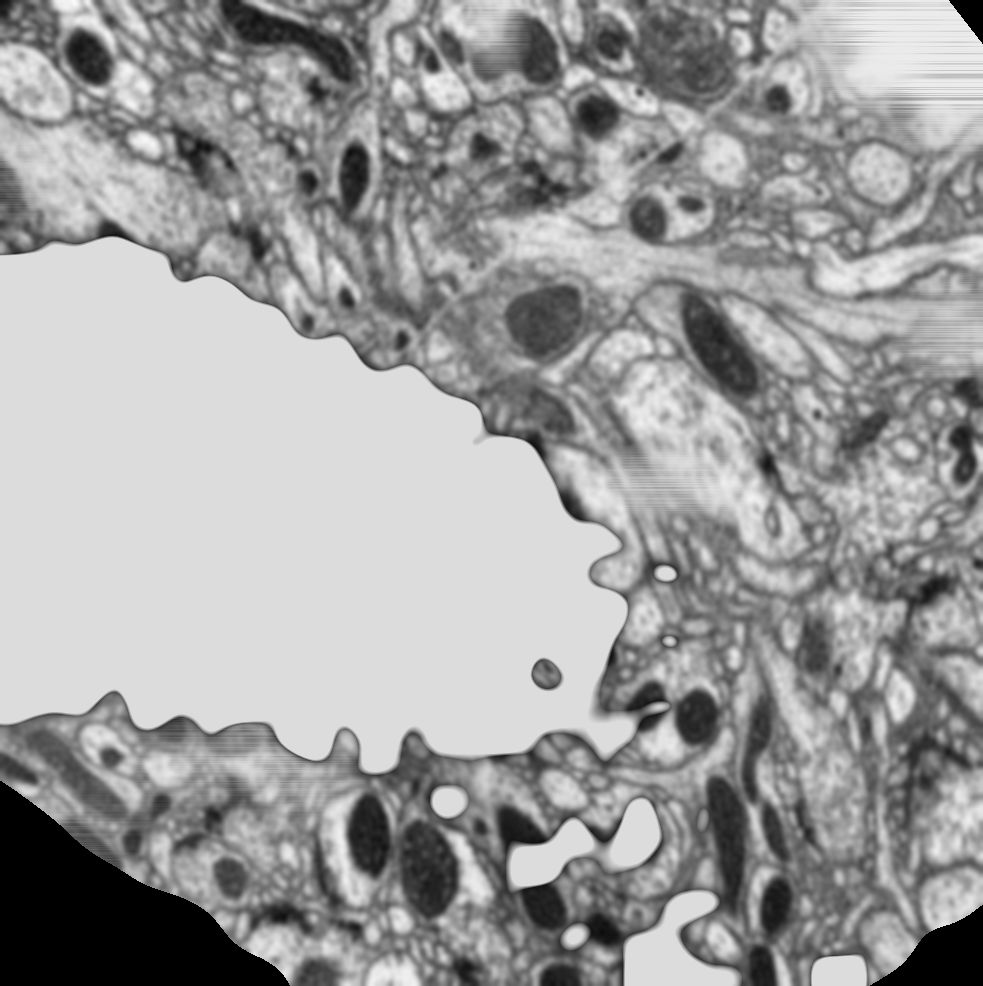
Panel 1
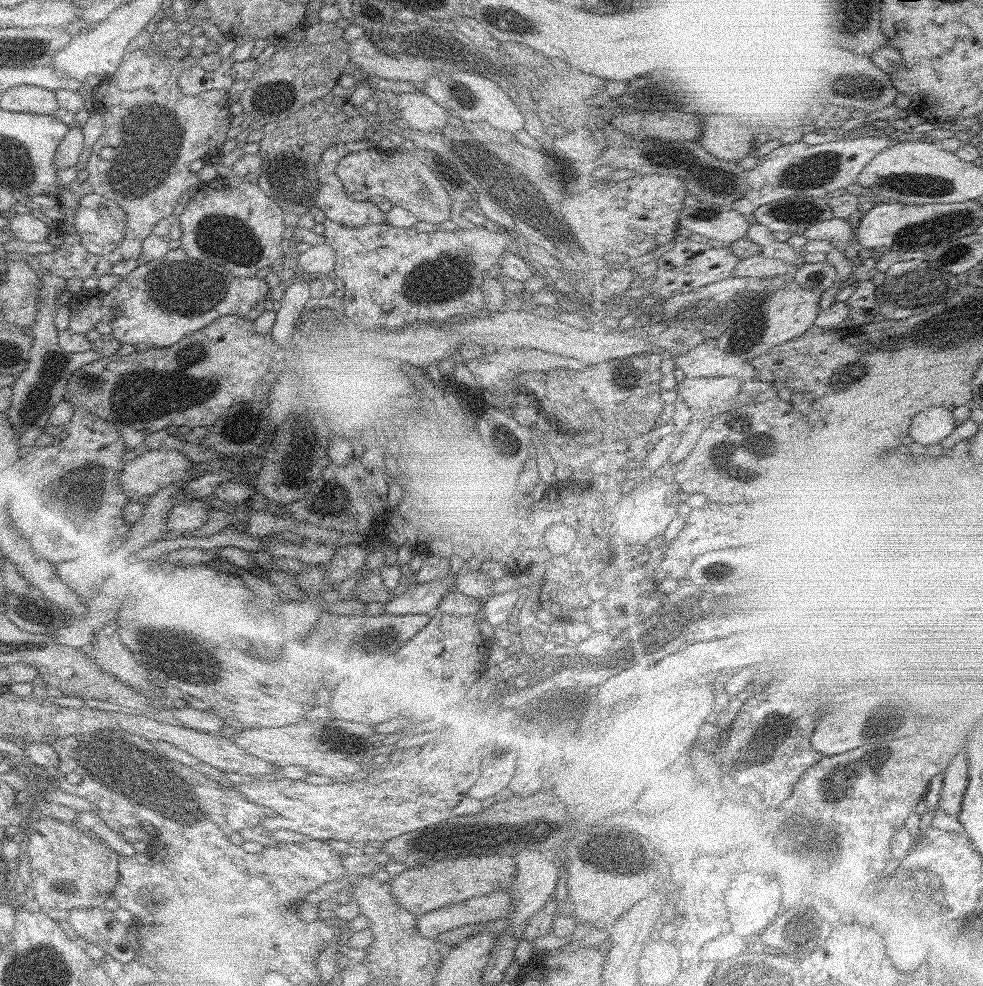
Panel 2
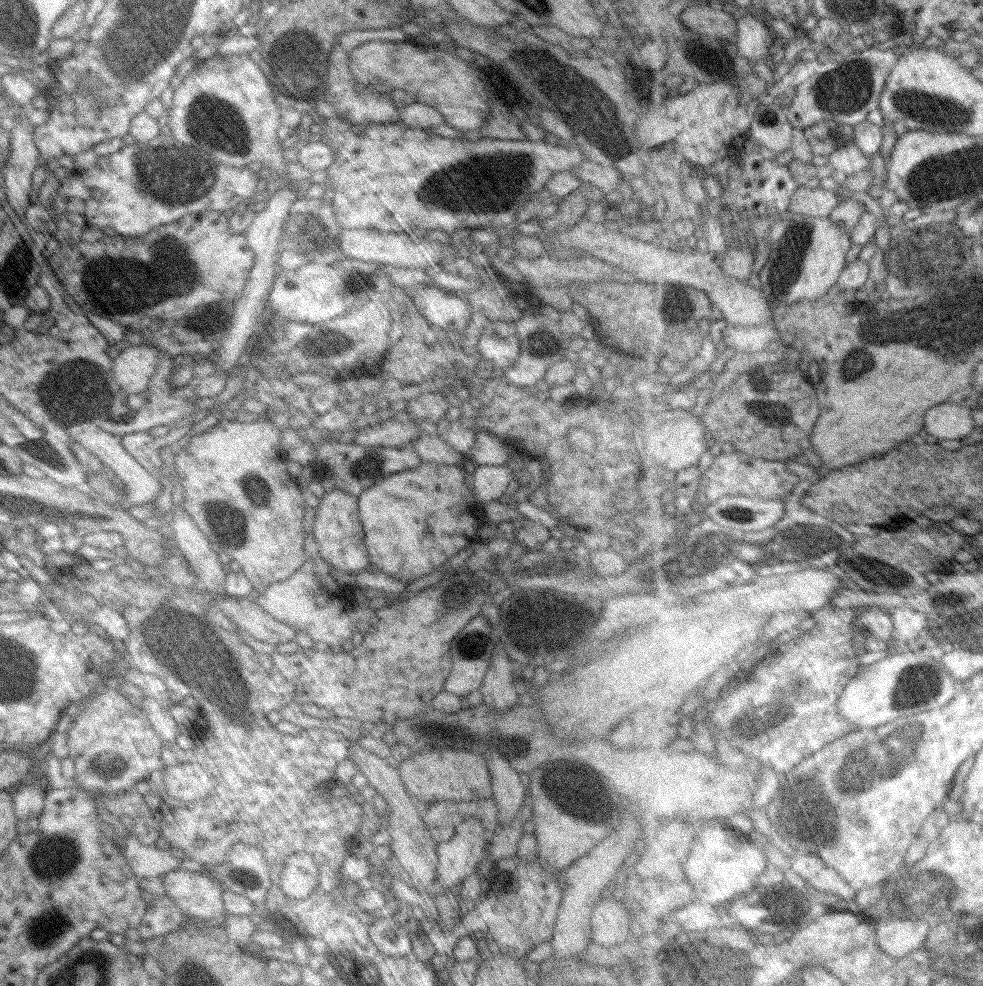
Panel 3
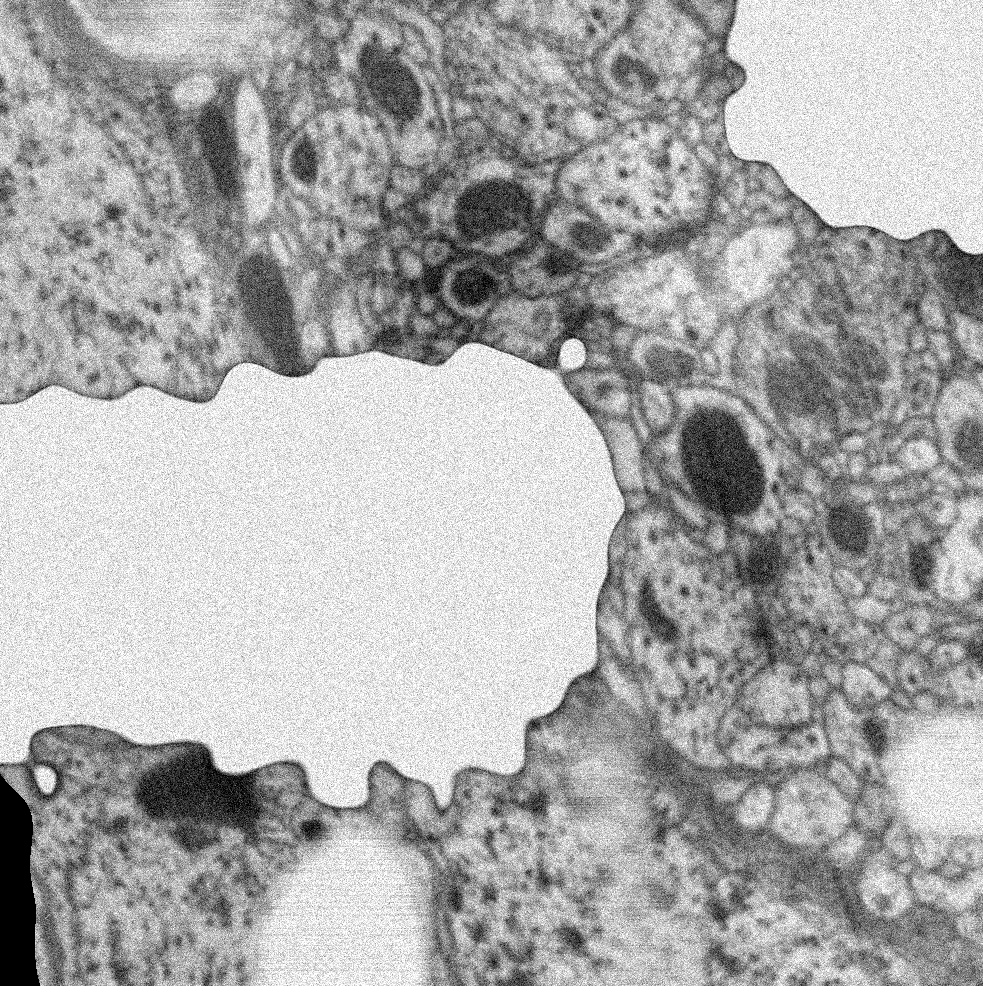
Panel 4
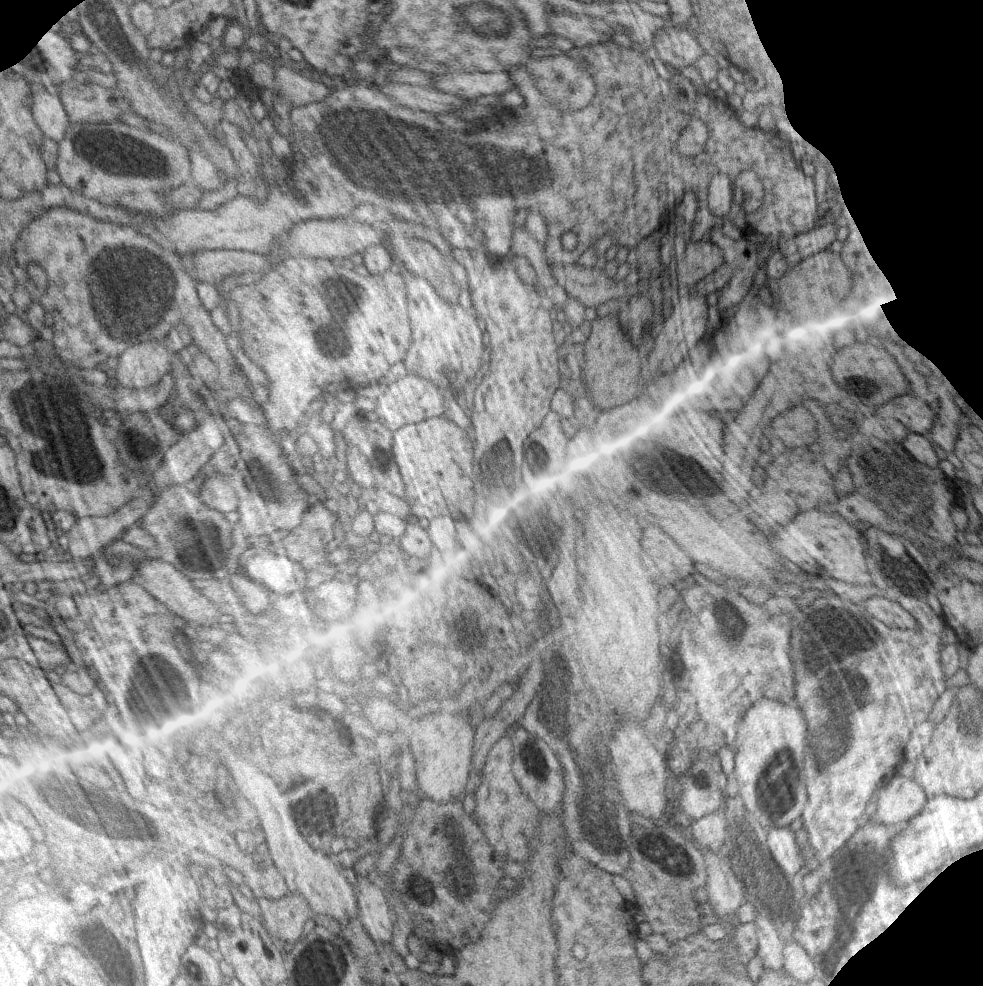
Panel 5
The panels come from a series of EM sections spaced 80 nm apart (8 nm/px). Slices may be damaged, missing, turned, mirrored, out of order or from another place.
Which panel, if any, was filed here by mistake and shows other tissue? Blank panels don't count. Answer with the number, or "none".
4

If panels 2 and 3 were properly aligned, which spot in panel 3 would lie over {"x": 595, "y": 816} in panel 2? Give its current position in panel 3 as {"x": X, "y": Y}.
{"x": 566, "y": 745}

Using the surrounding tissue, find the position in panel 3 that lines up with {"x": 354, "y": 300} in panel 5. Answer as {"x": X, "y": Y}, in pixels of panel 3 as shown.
{"x": 242, "y": 540}

